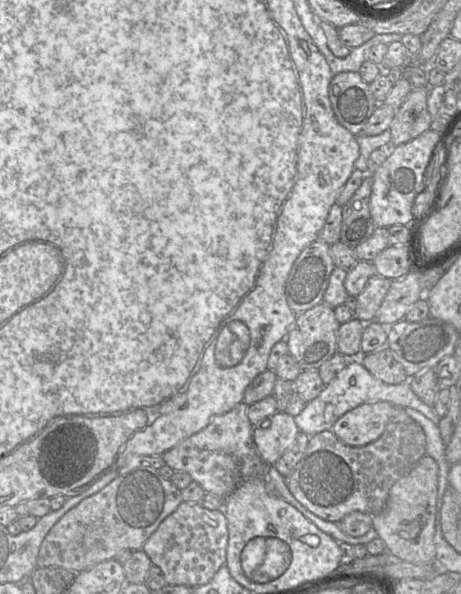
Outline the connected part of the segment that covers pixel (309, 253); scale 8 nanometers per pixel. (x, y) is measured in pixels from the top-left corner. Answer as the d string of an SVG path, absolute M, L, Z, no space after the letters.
M315 240L303 249L293 263L286 282L286 300L296 315L323 302L334 268L328 243Z

